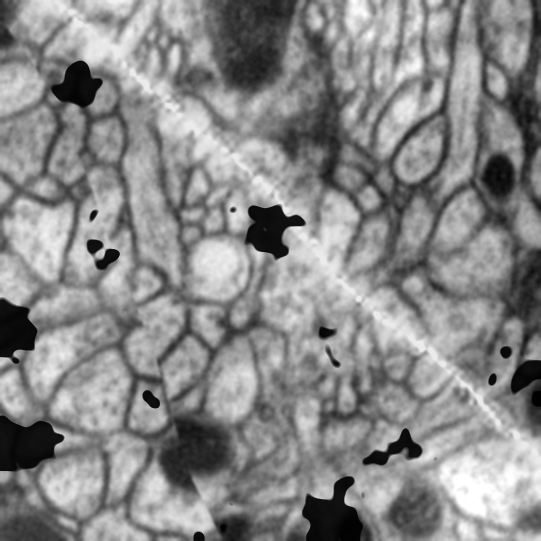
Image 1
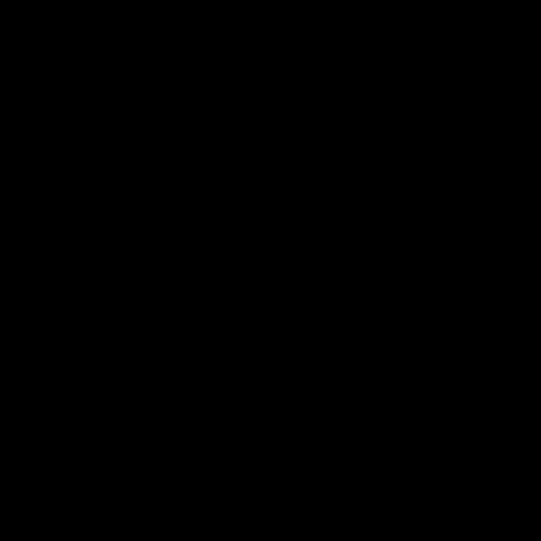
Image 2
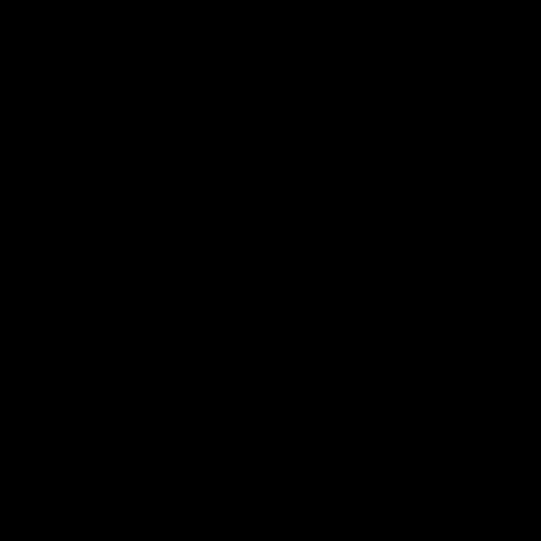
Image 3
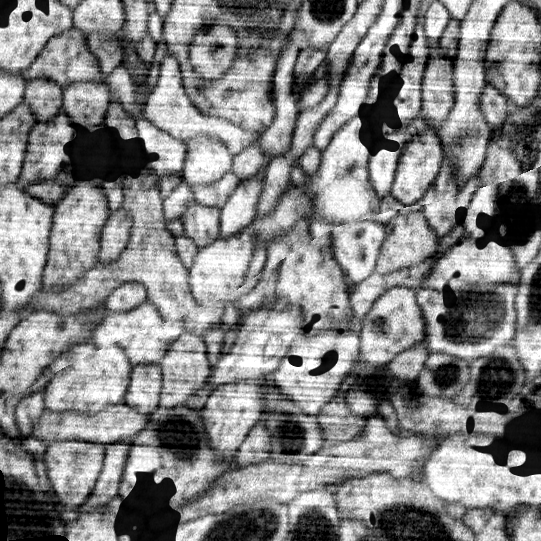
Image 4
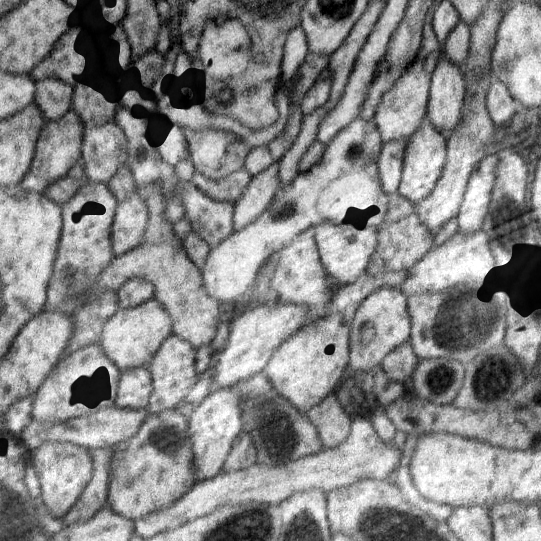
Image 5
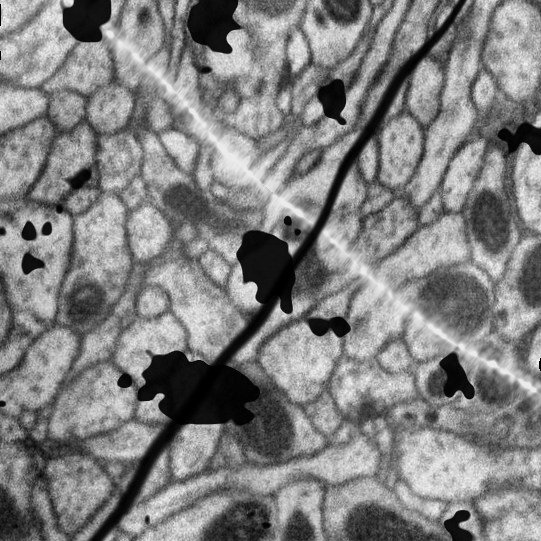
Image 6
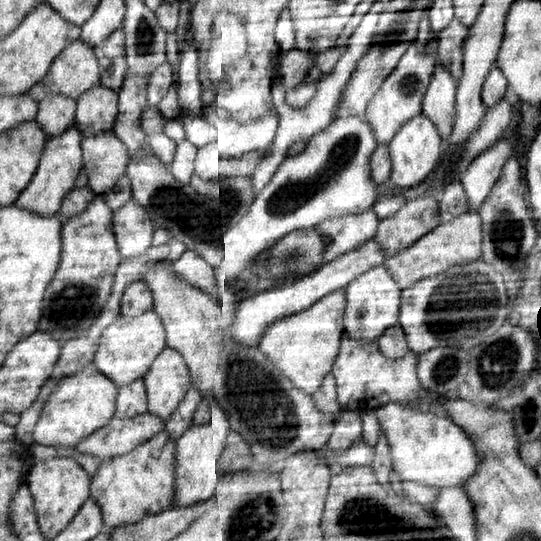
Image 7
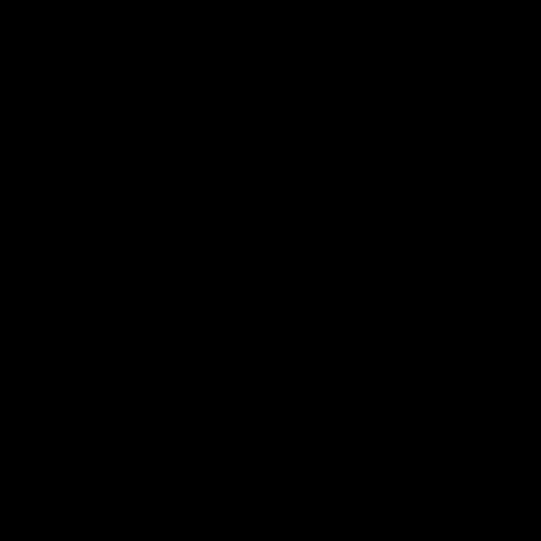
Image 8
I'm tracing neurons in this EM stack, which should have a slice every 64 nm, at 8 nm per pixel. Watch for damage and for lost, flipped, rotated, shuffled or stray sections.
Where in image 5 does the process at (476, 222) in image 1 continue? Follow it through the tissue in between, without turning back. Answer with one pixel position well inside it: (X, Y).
(481, 183)

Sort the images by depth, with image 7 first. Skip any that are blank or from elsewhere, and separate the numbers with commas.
7, 6, 5, 4, 1

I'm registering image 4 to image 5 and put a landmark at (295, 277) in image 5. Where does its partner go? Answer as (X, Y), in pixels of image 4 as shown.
(304, 274)

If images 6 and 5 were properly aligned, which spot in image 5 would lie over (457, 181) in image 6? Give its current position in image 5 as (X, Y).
(476, 195)

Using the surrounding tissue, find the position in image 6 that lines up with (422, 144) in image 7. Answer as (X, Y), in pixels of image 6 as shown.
(404, 142)

